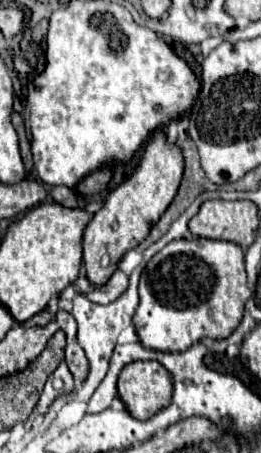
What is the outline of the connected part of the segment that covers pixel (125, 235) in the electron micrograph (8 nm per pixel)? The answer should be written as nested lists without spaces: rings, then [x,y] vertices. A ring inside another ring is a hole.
[[[157,129],[151,133],[149,141],[145,143],[143,157],[129,179],[125,179],[117,189],[113,189],[103,207],[93,215],[89,221],[85,235],[83,235],[83,259],[87,267],[87,279],[91,285],[103,285],[111,273],[117,269],[121,257],[135,249],[149,233],[151,225],[163,215],[163,211],[173,201],[179,181],[183,175],[183,153],[177,145],[167,141],[167,133]],[[109,255],[109,265],[103,267],[103,257]]]

